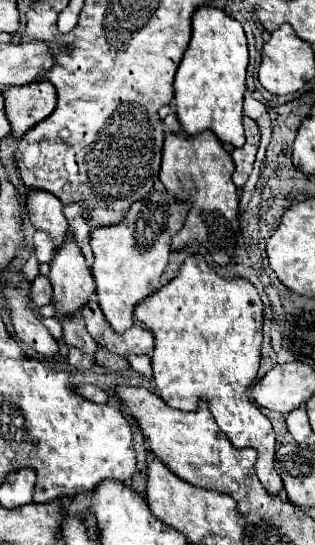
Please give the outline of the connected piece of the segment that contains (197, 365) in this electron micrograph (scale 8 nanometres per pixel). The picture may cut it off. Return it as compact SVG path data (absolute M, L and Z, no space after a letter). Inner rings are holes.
M189 256L177 278L137 304L135 316L155 336L151 364L159 396L171 408L191 412L205 400L235 448L255 448L259 482L269 494L279 494L283 482L273 468L275 432L267 416L247 398L247 386L259 370L263 342L263 304L257 290L243 278L233 282L219 278L203 256Z

